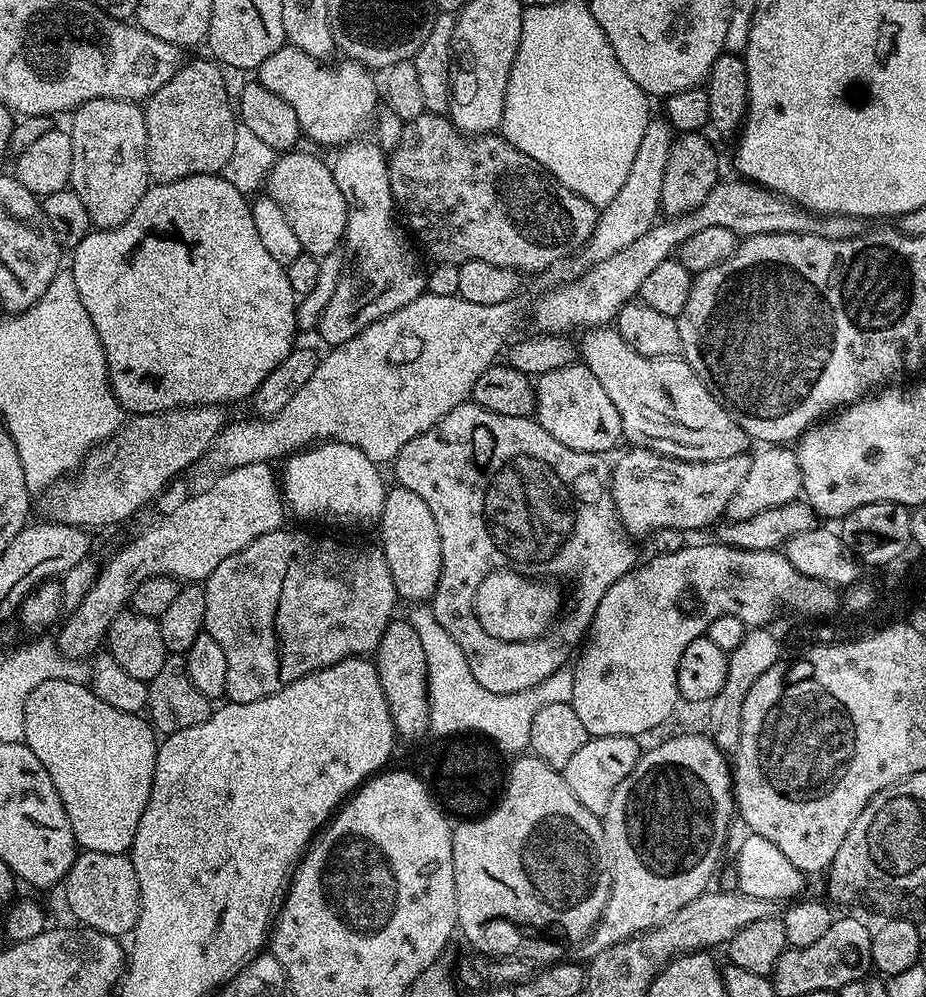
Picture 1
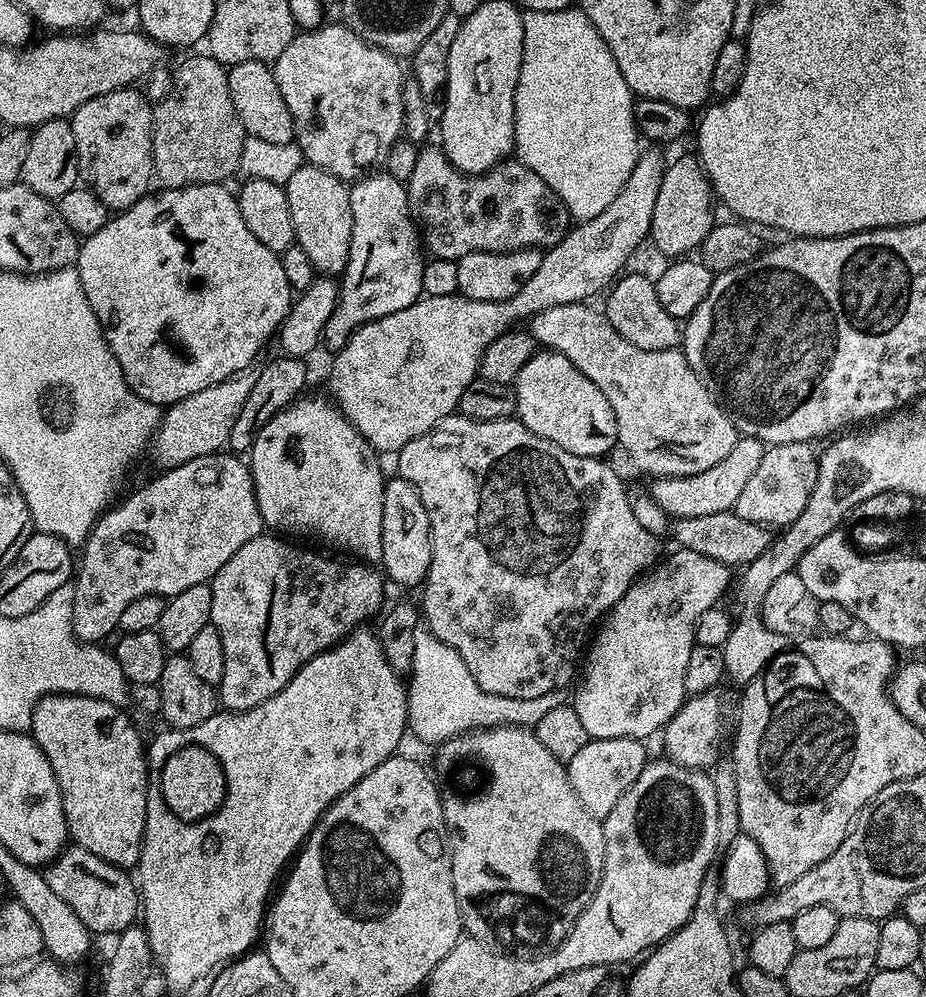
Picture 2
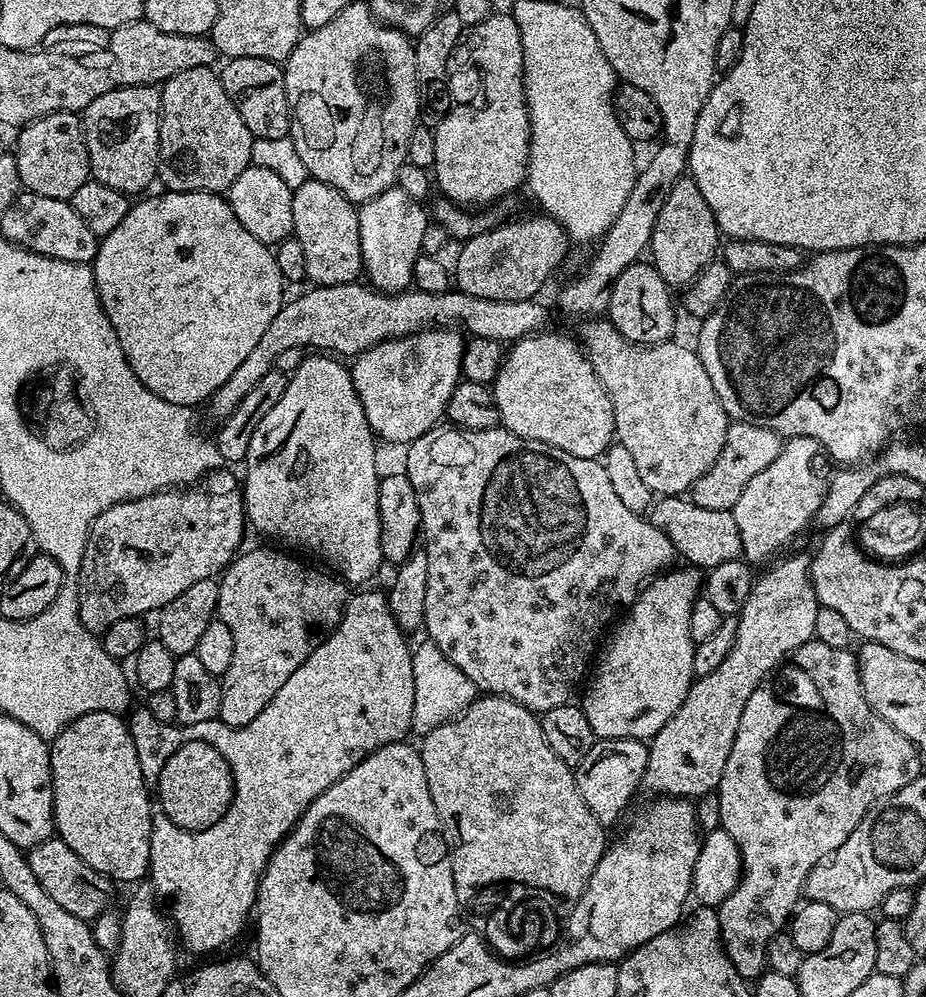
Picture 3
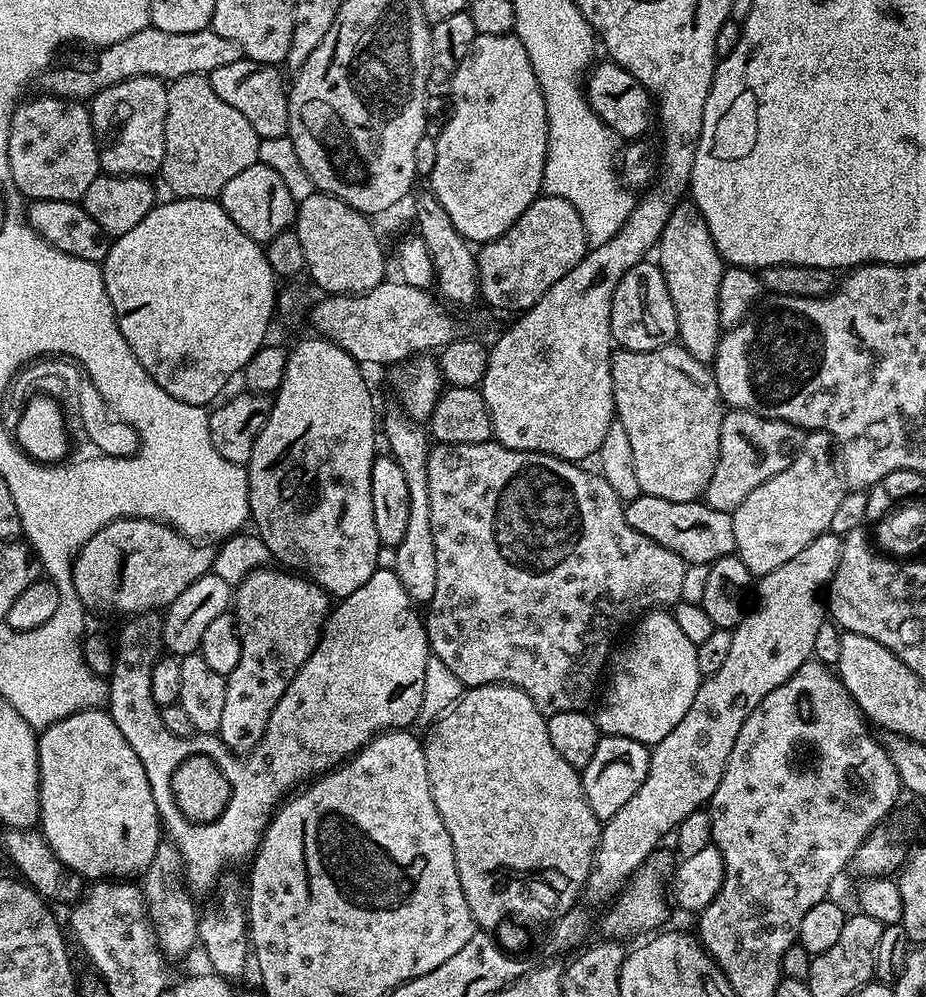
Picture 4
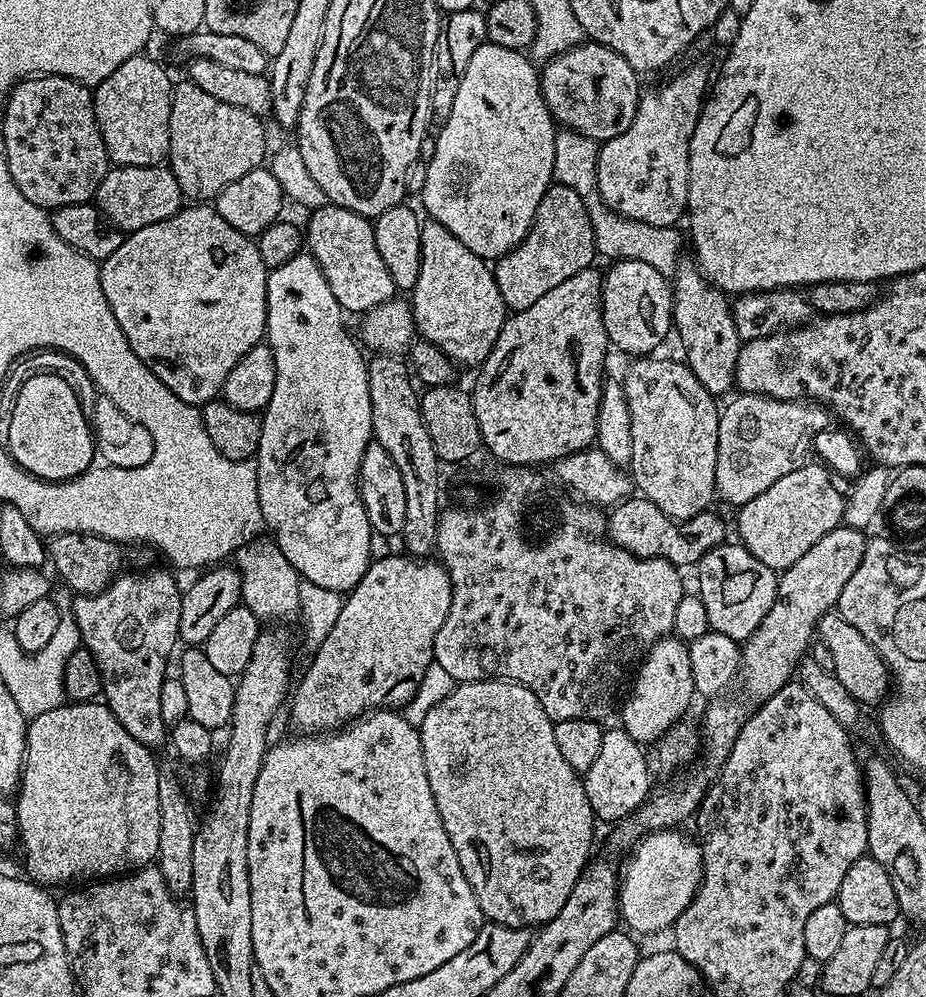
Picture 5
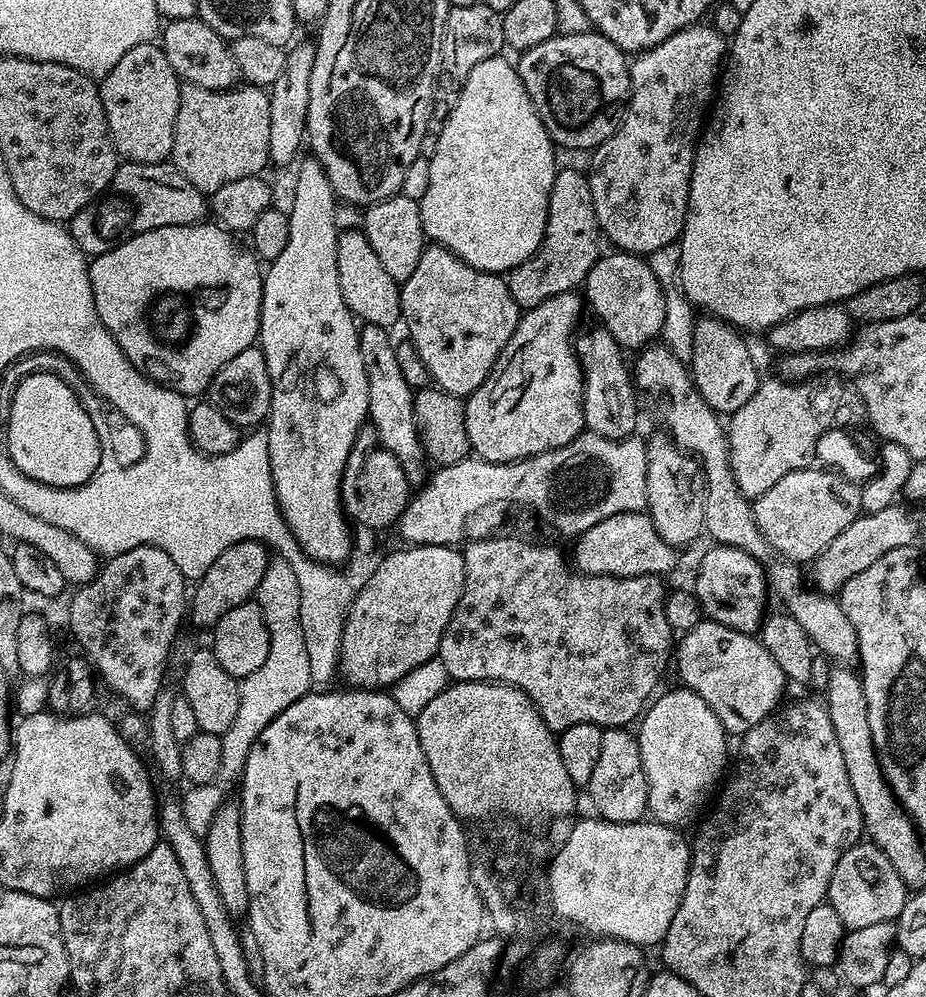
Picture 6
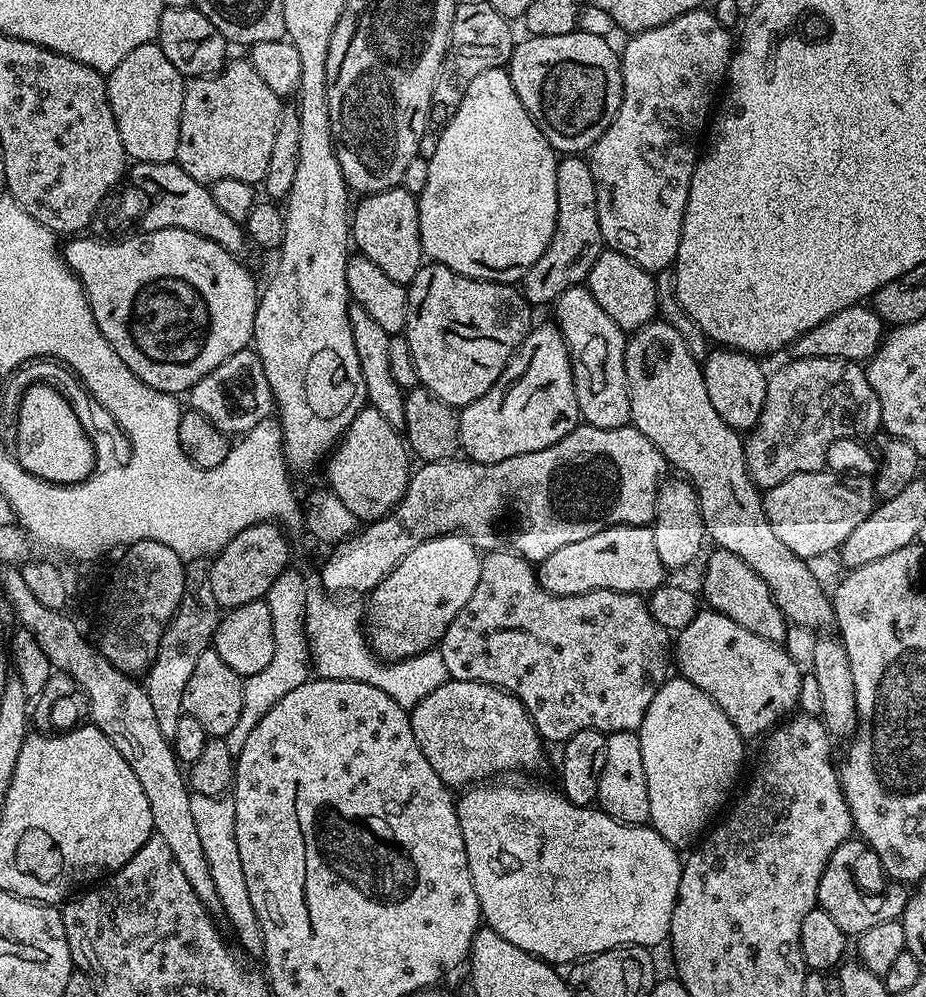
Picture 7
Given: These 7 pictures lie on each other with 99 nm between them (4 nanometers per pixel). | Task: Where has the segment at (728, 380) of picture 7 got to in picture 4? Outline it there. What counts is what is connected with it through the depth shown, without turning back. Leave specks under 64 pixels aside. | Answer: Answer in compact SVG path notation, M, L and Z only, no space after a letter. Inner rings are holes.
M677 204L660 235L659 252L660 273L666 282L666 290L670 290L670 302L674 302L678 343L691 356L698 358L698 362L711 365L722 335L717 292L726 265L714 246L706 218L702 218L695 204Z

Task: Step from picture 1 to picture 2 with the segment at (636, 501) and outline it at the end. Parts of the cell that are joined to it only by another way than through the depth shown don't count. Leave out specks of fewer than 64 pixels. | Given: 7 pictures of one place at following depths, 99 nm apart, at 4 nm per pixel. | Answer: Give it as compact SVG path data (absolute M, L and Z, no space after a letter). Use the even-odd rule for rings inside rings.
M741 435L734 442L734 450L722 458L710 470L702 470L702 474L693 476L662 476L651 481L650 494L658 506L670 518L702 518L702 514L722 514L733 511L746 487L746 481L754 475L754 470L762 463L762 454L766 445L753 436Z

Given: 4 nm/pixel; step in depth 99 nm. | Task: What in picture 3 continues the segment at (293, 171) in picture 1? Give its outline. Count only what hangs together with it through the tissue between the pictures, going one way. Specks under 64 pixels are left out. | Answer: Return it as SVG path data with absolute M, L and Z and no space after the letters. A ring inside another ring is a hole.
M308 179L292 193L294 238L302 242L306 258L306 277L316 286L355 284L364 270L364 251L360 241L358 208L338 190L321 180Z

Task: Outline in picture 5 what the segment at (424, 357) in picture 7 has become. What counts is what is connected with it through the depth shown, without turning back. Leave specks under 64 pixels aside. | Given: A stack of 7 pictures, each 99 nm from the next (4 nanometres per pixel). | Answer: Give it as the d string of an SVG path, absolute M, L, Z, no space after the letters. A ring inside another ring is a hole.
M431 218L421 223L422 230L422 266L418 266L418 282L410 289L410 303L412 306L412 321L416 324L416 331L431 344L436 344L452 363L475 369L484 363L485 358L494 350L494 342L498 342L498 334L502 330L505 320L510 315L510 309L502 302L502 293L498 291L495 271L489 261L483 260L474 250L466 250L446 226Z

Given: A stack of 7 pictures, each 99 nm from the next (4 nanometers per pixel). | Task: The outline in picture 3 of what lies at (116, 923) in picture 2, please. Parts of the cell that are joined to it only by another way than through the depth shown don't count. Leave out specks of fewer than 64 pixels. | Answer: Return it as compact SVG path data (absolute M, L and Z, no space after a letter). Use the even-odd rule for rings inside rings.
M53 838L27 849L26 855L30 870L34 870L42 890L46 890L46 894L50 894L50 898L54 898L58 906L63 906L67 912L74 914L74 918L95 922L102 913L113 907L113 881L94 870L94 866L86 866L86 862L82 862L82 858L78 858L78 854L74 854L74 850L66 846L66 842Z

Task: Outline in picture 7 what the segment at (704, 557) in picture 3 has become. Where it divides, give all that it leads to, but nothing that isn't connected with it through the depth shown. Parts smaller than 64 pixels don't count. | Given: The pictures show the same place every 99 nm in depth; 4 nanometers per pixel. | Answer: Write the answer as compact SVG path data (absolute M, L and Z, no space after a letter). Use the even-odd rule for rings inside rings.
M615 524L590 534L590 538L582 538L582 542L570 542L570 546L554 550L542 561L543 586L559 596L577 596L594 590L650 594L665 583L664 575L666 569L662 558L658 558L658 546L648 526Z

